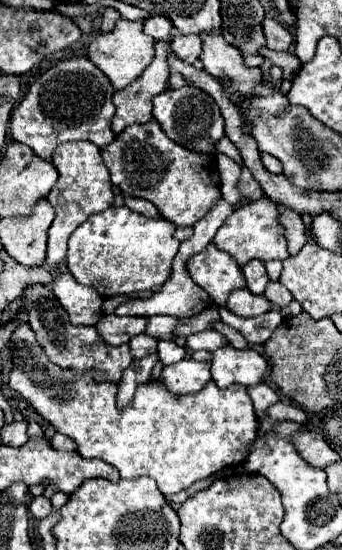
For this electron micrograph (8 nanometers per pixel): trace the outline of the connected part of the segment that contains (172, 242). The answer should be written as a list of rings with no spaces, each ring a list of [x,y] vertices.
[[[109,207],[103,213],[91,215],[79,229],[73,231],[69,239],[67,249],[67,263],[69,273],[81,283],[91,285],[101,293],[101,297],[113,297],[123,293],[135,293],[135,291],[147,291],[153,287],[159,287],[167,281],[171,273],[173,257],[179,251],[179,241],[173,237],[175,225],[163,217],[145,217],[129,207]]]

